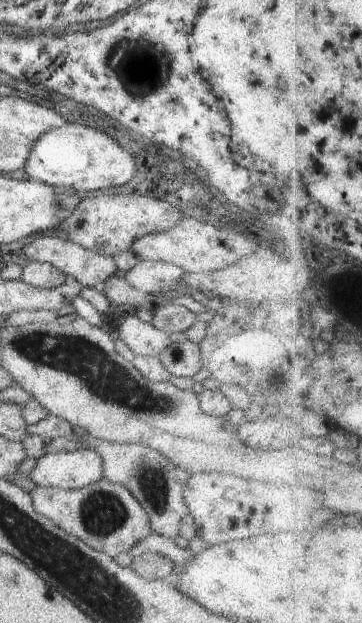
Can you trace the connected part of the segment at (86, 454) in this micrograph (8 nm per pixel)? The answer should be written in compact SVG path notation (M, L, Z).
M81 447L76 451L48 453L37 462L29 475L37 486L76 490L106 480L103 477L102 457L91 448Z

